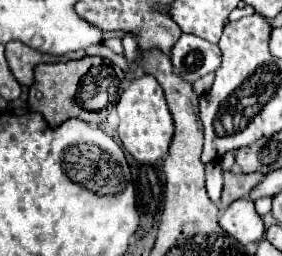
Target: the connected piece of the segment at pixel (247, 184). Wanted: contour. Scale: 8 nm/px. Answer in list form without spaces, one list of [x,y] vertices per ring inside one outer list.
[[[225,172],[225,186],[223,186],[223,194],[221,194],[223,208],[227,208],[233,200],[245,198],[247,192],[251,192],[251,188],[255,188],[255,184],[259,184],[259,180],[263,180],[263,176],[265,174],[261,174],[261,172],[251,172],[251,174]]]

